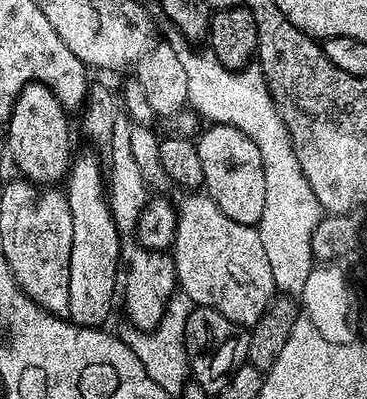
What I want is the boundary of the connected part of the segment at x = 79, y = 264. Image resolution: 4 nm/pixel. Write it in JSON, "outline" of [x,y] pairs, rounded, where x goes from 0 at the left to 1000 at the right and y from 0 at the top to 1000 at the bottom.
{"outline":[[[256,388],[199,391],[174,451],[174,486],[196,534],[196,654],[185,674],[185,797],[221,820],[275,822],[311,769],[311,727],[327,719],[335,602],[300,531],[283,419]]]}

